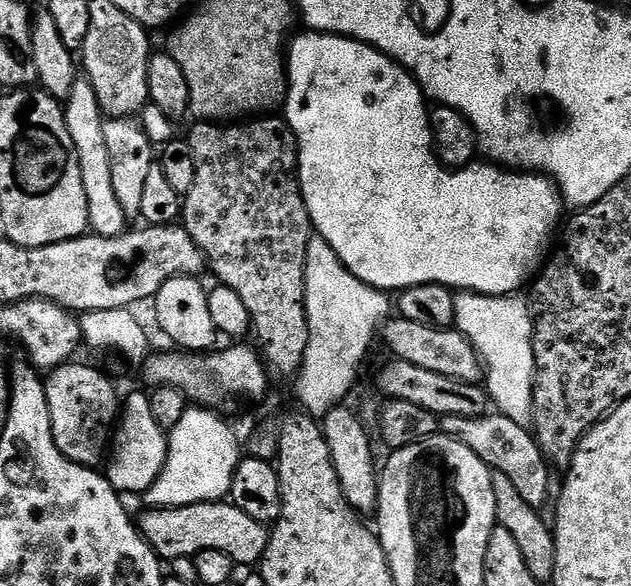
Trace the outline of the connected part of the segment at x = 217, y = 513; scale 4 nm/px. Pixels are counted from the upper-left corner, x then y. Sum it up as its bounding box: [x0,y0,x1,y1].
[136,501,270,565]

